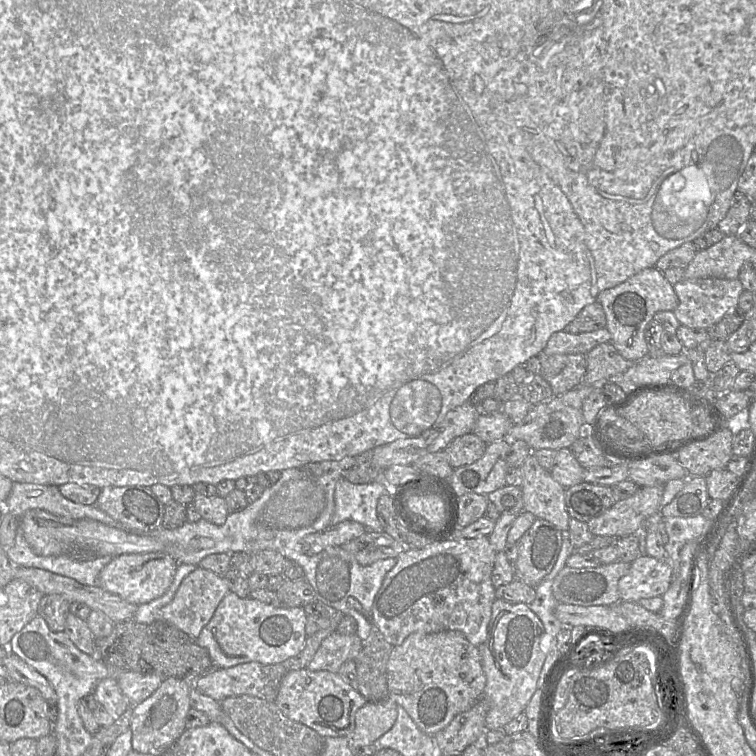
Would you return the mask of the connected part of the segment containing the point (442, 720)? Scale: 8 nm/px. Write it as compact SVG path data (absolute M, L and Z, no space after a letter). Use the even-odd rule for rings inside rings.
M459 631L414 632L400 645L393 646L387 662L387 684L388 698L402 706L422 732L434 736L446 728L458 714L469 710L482 698L486 676L480 649Z

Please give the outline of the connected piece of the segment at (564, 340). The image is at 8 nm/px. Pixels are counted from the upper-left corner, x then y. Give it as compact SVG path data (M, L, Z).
M606 327L578 334L558 331L549 338L543 351L546 354L586 355L594 347L607 342L611 342L611 333Z

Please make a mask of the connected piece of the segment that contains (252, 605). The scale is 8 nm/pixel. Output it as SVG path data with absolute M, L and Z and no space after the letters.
M229 591L196 642L208 651L214 668L230 668L248 662L279 664L303 649L307 638L305 625L303 607L276 607L253 598L240 598Z

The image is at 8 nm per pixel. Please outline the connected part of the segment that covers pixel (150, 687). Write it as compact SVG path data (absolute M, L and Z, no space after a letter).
M124 672L113 676L116 677L122 694L131 706L150 697L163 682L157 675L143 675L136 672Z

